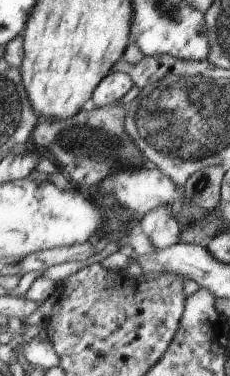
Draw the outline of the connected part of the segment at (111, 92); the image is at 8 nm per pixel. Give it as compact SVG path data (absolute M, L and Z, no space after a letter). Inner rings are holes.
M109 72L96 85L90 97L89 106L102 107L118 103L118 100L133 86L127 73Z

